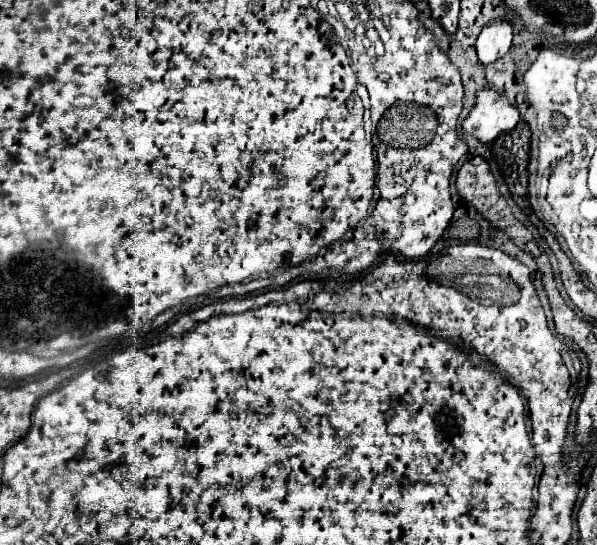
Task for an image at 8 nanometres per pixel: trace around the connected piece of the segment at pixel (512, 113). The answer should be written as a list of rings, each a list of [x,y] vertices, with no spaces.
[[[478,89],[476,103],[462,121],[466,133],[472,133],[484,143],[492,143],[500,133],[516,127],[520,121],[518,109],[496,89]]]

